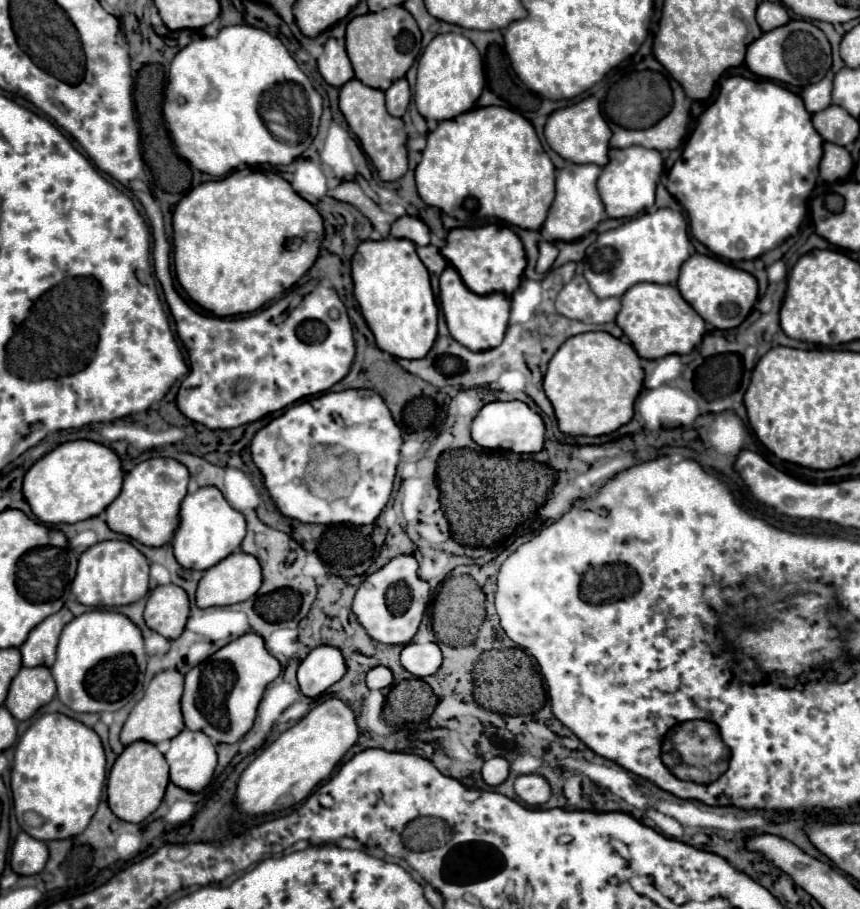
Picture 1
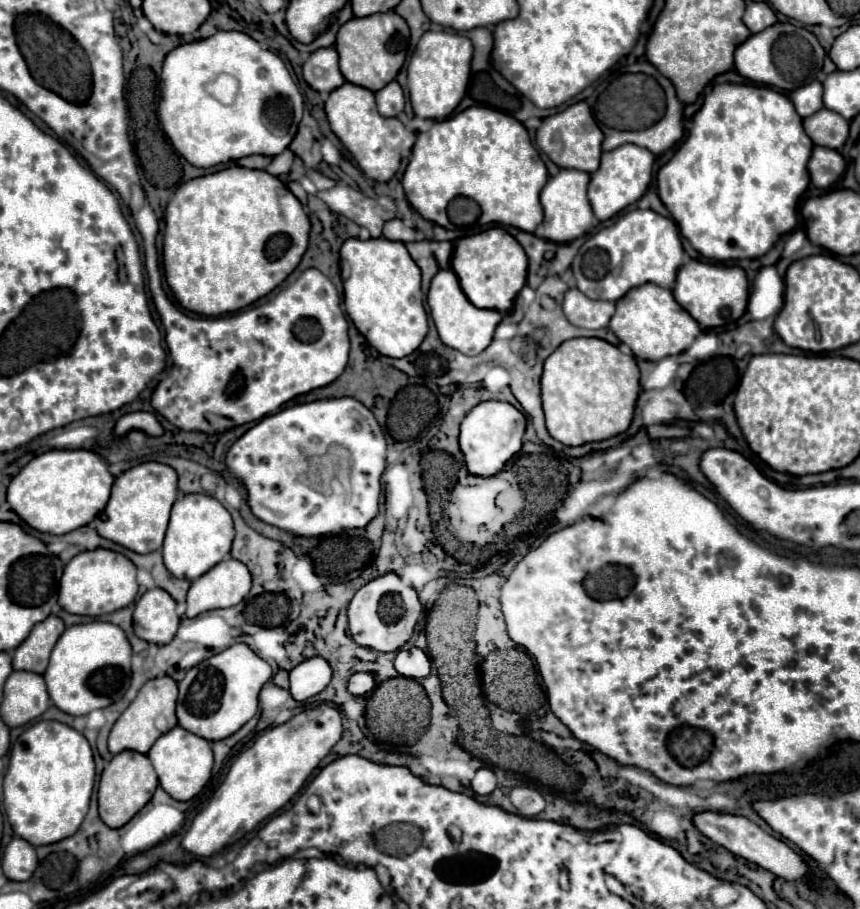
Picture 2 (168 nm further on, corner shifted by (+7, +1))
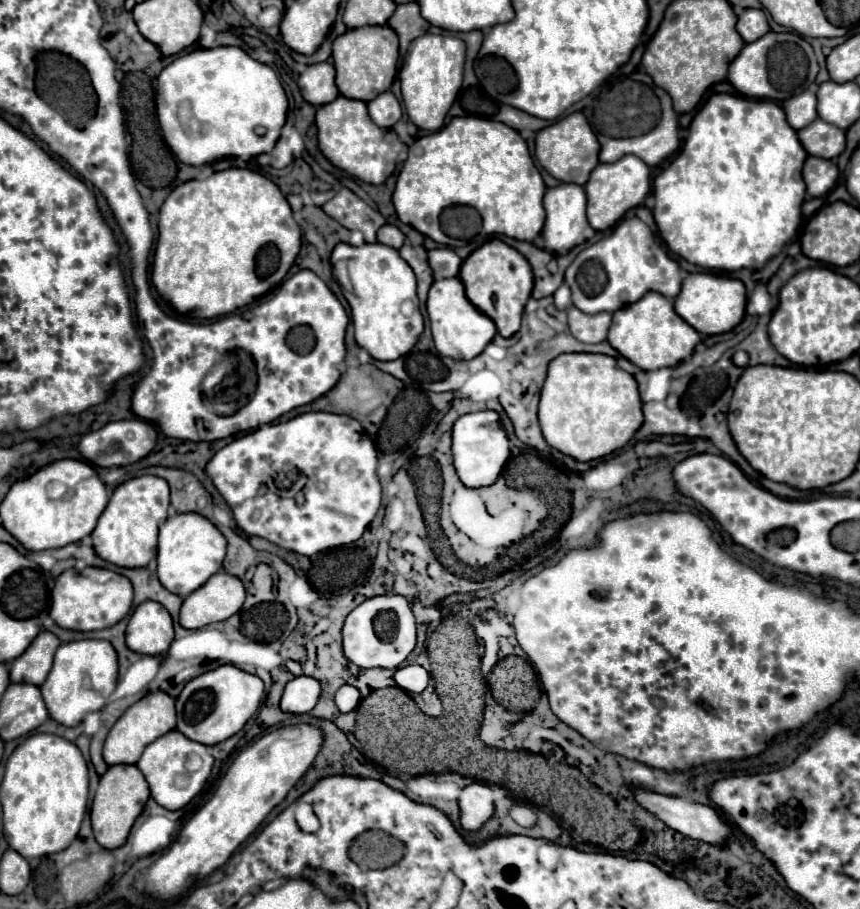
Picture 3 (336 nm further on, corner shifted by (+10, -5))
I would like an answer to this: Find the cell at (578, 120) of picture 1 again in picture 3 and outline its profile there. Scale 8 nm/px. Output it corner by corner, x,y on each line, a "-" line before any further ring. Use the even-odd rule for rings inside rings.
579,111
541,129
535,139
535,157
555,179
559,179
563,183
585,185
591,171
599,163
597,155
599,155
599,141
595,141
595,133
591,133
587,119

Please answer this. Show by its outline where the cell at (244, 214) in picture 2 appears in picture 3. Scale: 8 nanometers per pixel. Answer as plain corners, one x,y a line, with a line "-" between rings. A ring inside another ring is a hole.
251,169
217,171
207,179
187,181
171,191
159,209
159,239
151,281
157,293
181,315
213,319
229,315
275,289
299,255
301,229
279,187

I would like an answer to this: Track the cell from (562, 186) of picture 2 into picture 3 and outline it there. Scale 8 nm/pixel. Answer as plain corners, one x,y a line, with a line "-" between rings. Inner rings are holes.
561,183
557,187
551,187
545,191
543,197
543,207
547,213
543,231
541,231
541,239
543,239
543,247
555,255
565,255
569,253
575,245
584,243
583,229
587,227
587,217
585,217
585,189
581,185
575,183

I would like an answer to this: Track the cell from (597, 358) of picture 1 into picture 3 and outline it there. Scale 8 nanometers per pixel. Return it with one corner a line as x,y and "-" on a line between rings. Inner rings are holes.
563,353
549,363
539,401
539,425
545,441
577,459
591,461
621,449
641,427
641,399
637,381
609,355

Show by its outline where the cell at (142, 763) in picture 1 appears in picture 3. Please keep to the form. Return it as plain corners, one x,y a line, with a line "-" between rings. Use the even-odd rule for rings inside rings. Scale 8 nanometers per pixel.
111,765
99,781
99,787
93,799
93,807
91,807
91,823
93,823
95,839
105,849
115,849
123,845
131,825
143,811
149,797
151,797
149,785
137,765

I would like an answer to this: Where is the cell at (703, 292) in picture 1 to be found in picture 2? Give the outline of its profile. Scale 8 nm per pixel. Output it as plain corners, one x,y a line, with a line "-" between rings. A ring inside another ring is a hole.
690,261
680,267
674,299
700,323
700,327
720,327
738,321
748,303
748,279
740,267
726,267
718,263
704,263
704,261

